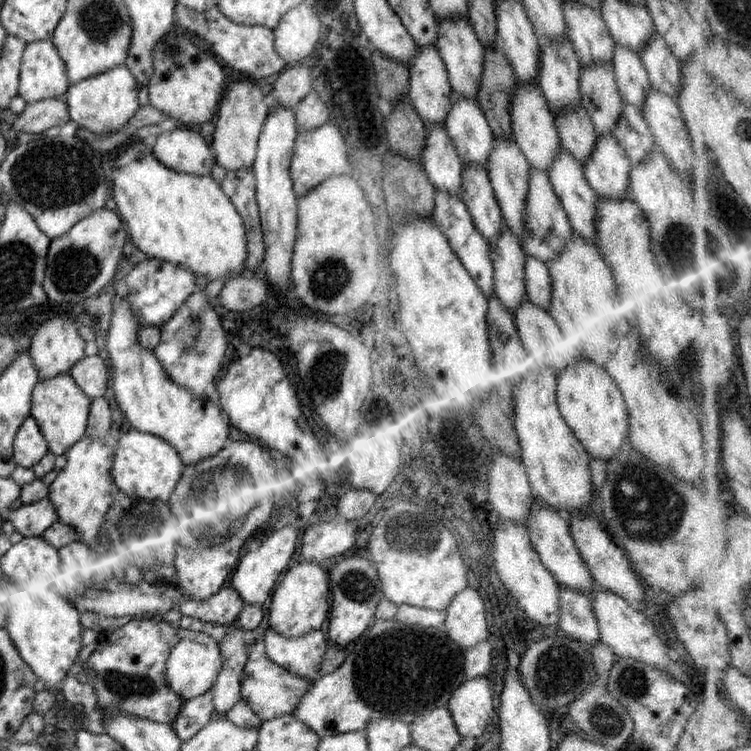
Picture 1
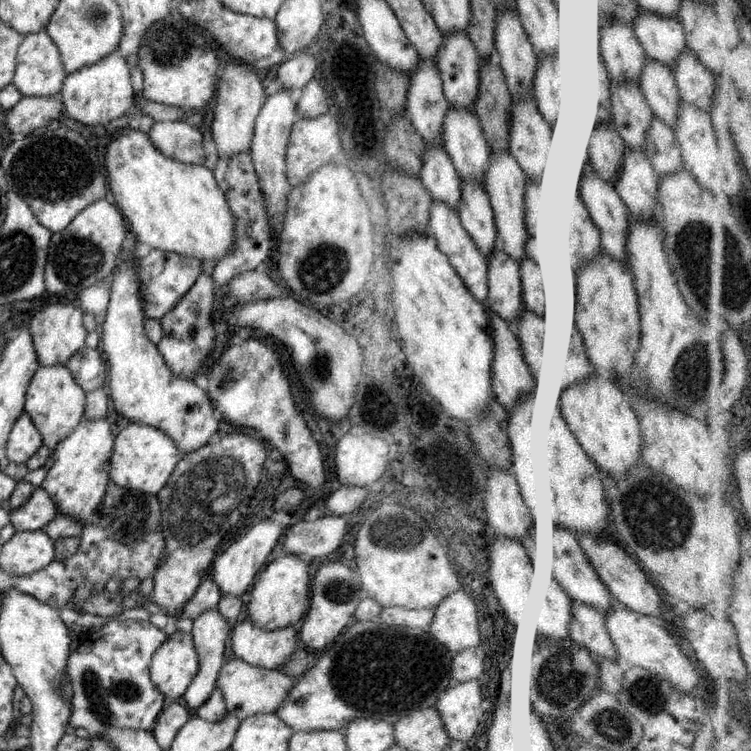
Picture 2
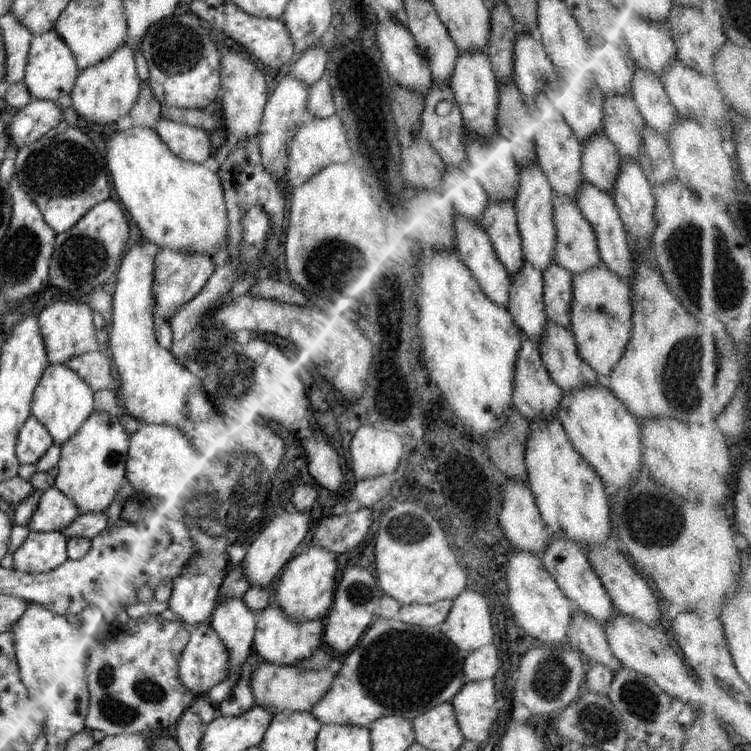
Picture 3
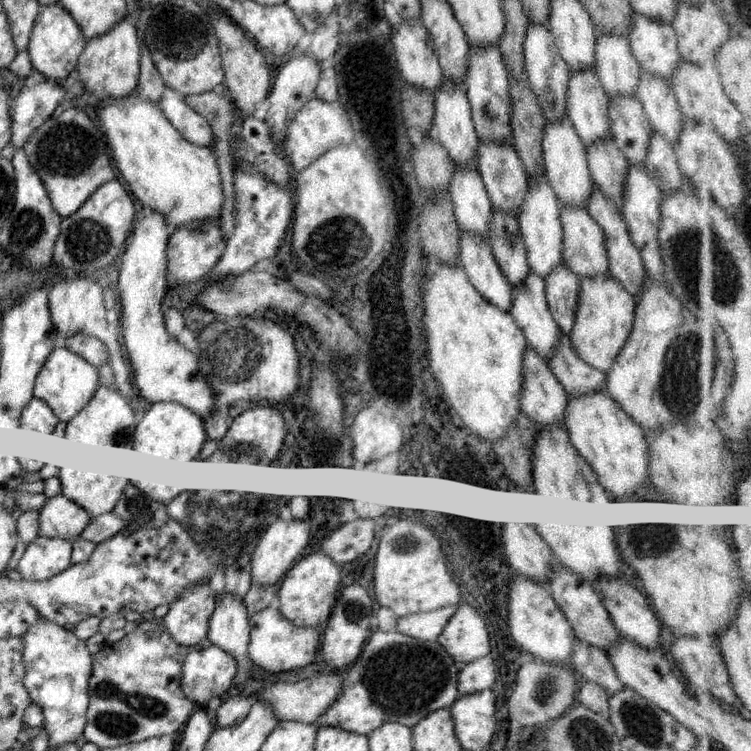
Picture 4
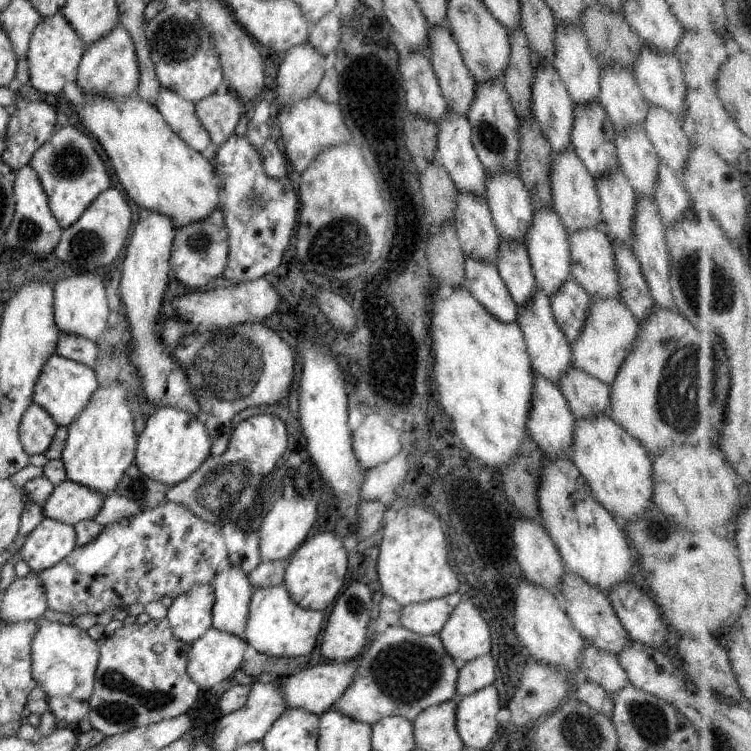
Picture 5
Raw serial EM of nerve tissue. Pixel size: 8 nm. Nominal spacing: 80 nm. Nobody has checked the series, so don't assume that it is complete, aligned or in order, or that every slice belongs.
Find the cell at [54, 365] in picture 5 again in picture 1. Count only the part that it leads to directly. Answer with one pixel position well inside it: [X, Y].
[61, 410]

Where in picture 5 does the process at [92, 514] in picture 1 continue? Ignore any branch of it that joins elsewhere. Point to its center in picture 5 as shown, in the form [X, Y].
[101, 444]

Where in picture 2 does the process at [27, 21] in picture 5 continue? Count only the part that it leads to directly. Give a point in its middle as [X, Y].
[4, 62]

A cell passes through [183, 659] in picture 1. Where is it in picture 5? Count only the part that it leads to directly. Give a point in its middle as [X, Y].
[212, 659]

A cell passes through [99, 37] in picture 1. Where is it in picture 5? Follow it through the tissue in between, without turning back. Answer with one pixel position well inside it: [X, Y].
[92, 10]

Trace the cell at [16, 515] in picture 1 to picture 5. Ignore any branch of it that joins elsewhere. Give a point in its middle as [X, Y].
[71, 502]

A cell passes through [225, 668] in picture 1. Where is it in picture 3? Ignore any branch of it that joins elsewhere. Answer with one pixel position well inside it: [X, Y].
[234, 622]

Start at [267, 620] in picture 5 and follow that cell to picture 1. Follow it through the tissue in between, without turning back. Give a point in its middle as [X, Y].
[301, 656]

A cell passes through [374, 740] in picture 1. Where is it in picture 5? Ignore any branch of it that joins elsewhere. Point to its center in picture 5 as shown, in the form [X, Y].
[392, 737]

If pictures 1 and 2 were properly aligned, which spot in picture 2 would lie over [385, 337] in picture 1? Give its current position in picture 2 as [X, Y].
[377, 334]

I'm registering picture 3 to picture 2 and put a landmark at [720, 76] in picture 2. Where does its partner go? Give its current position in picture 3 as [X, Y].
[703, 70]

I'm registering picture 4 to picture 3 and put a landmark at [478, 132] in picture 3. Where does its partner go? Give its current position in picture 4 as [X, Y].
[483, 111]

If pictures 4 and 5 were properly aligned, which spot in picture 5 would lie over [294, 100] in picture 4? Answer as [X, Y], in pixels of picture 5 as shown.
[294, 104]

